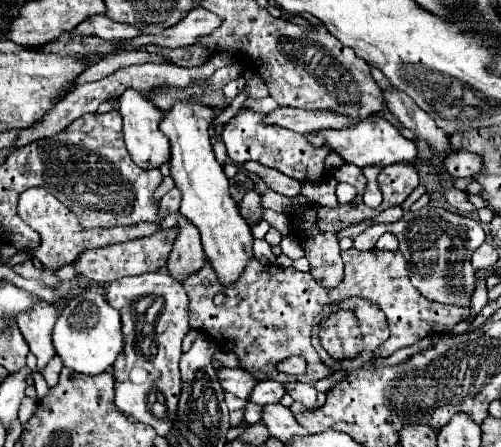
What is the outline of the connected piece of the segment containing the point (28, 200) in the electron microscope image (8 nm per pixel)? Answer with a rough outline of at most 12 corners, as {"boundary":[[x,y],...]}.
{"boundary":[[45,188],[19,196],[19,216],[49,270],[85,250],[151,236],[157,222],[81,230],[77,216]]}

